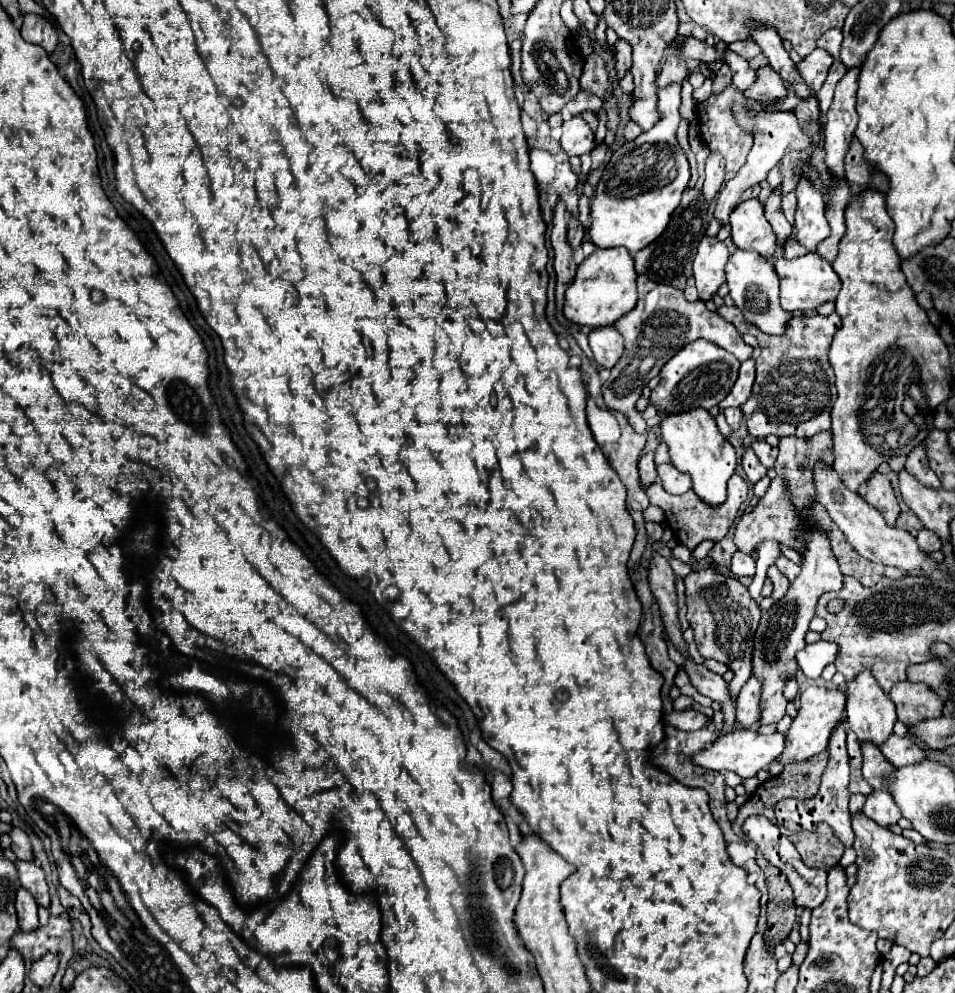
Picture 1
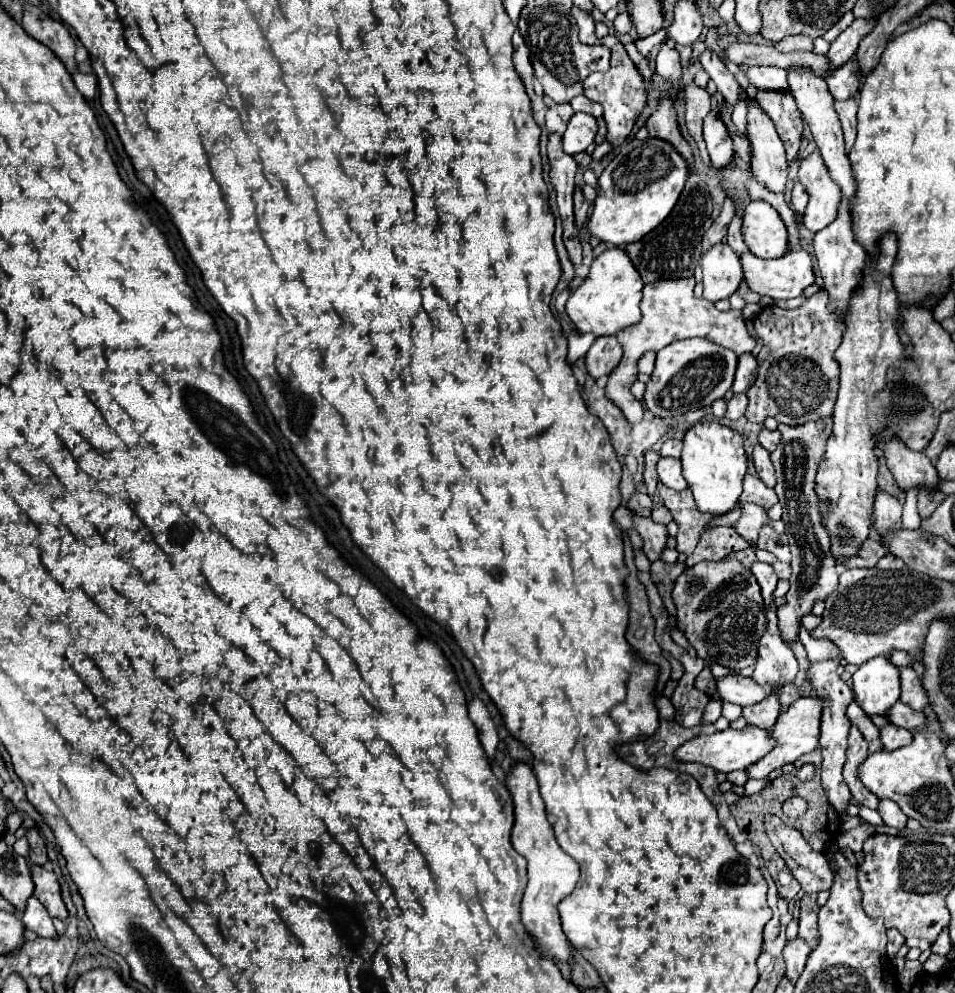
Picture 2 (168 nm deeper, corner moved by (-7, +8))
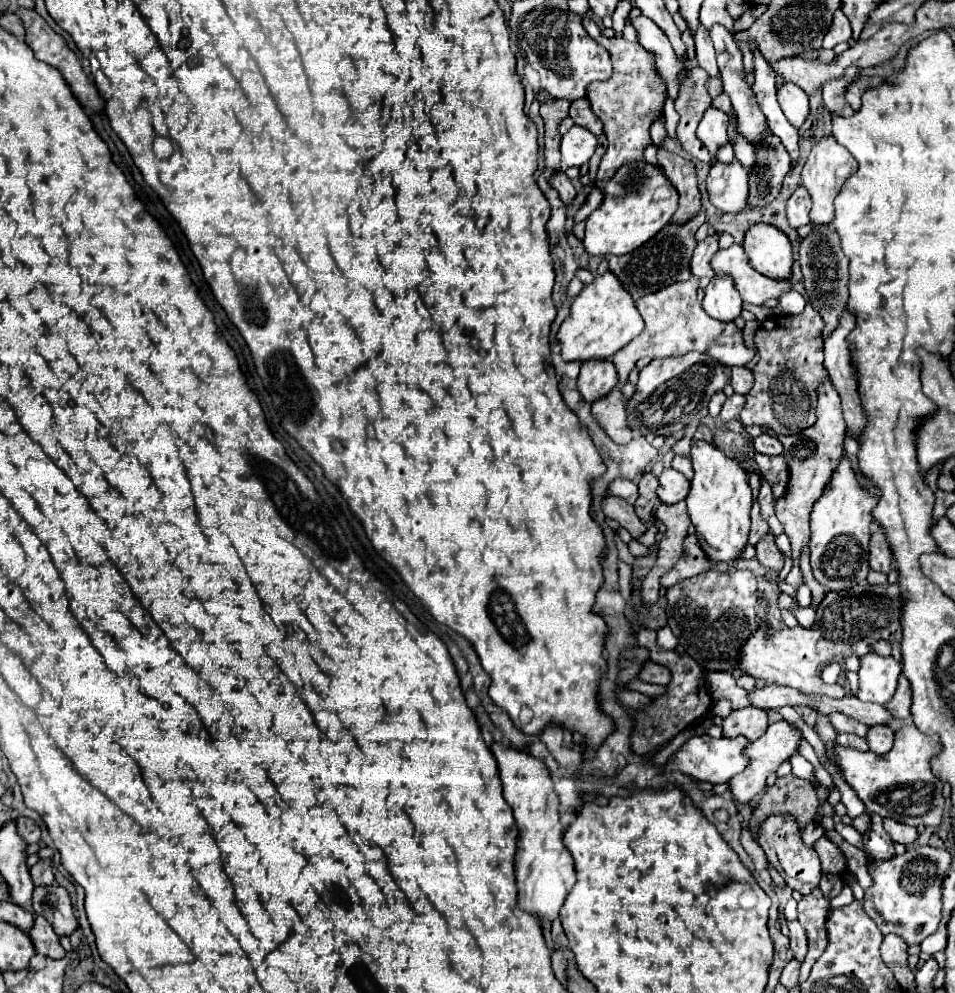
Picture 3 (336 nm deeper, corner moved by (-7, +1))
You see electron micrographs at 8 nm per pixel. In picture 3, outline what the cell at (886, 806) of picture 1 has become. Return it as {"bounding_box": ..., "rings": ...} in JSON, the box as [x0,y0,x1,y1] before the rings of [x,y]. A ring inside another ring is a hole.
{"bounding_box":[884,818,918,844],"rings":[[[884,818],[884,828],[886,832],[890,834],[890,838],[894,842],[900,842],[900,844],[912,844],[916,838],[918,838],[918,830],[912,828],[912,826],[904,826],[892,818]]]}

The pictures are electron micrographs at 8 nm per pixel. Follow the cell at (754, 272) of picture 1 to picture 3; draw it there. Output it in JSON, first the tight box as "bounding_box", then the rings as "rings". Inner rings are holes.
{"bounding_box":[706,160,748,214],"rings":[[[738,160],[732,164],[716,162],[708,174],[706,190],[710,202],[728,214],[738,214],[748,206],[748,176]]]}

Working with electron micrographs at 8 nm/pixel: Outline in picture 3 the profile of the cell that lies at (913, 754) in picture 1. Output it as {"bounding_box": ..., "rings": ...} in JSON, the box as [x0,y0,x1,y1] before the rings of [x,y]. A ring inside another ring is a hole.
{"bounding_box":[866,726,894,756],"rings":[[[874,726],[874,728],[870,728],[866,740],[868,740],[868,746],[874,754],[884,756],[894,746],[894,732],[888,726]]]}

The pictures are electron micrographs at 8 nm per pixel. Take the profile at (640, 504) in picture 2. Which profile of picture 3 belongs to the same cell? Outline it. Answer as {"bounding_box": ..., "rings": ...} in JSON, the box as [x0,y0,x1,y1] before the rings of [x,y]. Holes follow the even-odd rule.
{"bounding_box":[608,478,638,504],"rings":[[[618,478],[618,480],[614,480],[614,482],[610,484],[608,490],[610,490],[610,494],[624,498],[628,504],[636,504],[636,500],[638,500],[638,486],[636,482]]]}

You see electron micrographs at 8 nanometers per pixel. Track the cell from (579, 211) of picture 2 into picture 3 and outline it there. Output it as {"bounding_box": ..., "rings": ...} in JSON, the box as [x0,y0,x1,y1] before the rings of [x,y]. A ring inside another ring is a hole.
{"bounding_box":[550,172,576,206],"rings":[[[564,172],[554,174],[554,176],[550,178],[550,184],[552,184],[552,188],[556,188],[556,190],[558,190],[560,200],[562,200],[566,206],[572,206],[574,198],[576,198],[576,190],[574,190],[572,182],[568,180],[568,176],[566,176]]]}

